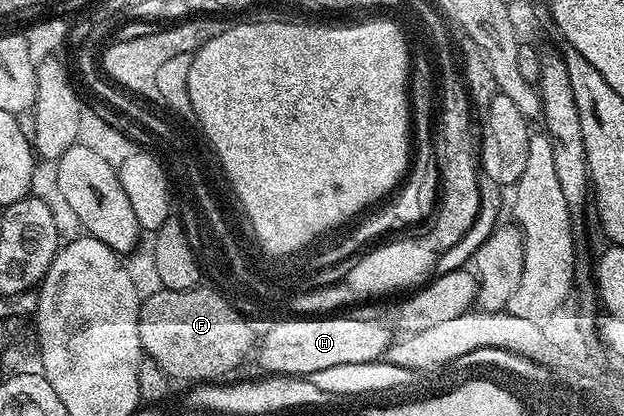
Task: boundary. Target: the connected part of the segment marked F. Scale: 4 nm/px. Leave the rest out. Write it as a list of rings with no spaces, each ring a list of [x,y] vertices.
[[[197,287],[182,291],[162,288],[156,294],[140,302],[140,314],[138,315],[140,348],[146,354],[147,360],[158,363],[158,367],[162,367],[162,371],[176,383],[180,381],[211,382],[213,379],[227,378],[229,376],[227,373],[237,372],[241,368],[238,364],[238,357],[244,356],[238,349],[254,345],[253,333],[240,317],[236,317],[233,309],[229,309],[228,305],[218,301],[215,296],[217,289],[204,288]]]

